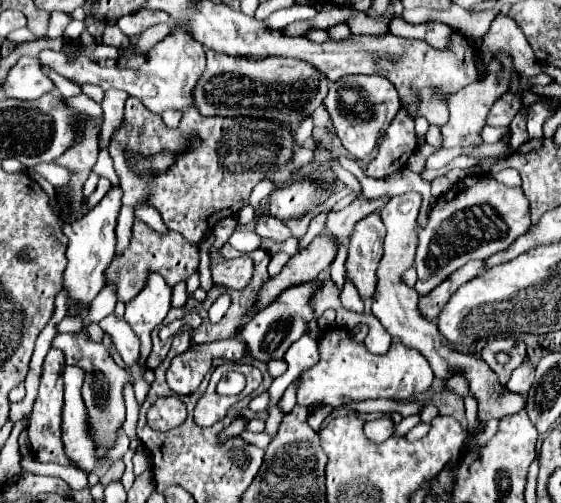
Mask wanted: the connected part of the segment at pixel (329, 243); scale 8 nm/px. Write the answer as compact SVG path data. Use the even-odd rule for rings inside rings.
M323 232L307 248L291 256L289 262L279 272L279 276L269 278L267 286L263 286L263 294L259 294L259 308L265 308L287 286L315 280L319 274L327 272L329 264L335 260L337 246L339 242L329 232Z

